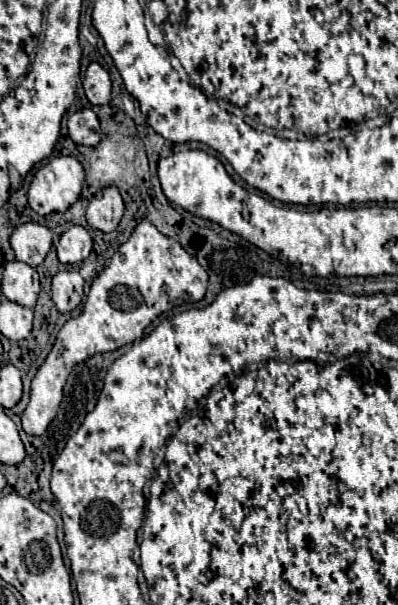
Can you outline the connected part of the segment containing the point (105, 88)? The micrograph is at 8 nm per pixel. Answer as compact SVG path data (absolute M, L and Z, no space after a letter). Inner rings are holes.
M91 63L85 71L85 79L83 79L83 89L87 99L93 105L105 105L111 99L111 79L109 73L99 65L99 63Z

